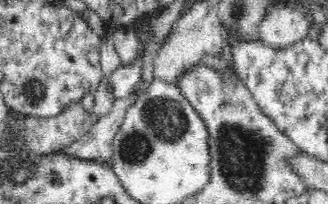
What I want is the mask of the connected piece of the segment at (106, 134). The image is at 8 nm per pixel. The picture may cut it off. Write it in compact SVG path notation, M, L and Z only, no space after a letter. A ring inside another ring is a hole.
M142 80L136 84L134 94L127 97L118 98L113 103L113 109L104 117L101 117L89 134L82 137L72 147L65 146L59 148L58 153L64 153L64 157L69 157L72 153L76 154L73 159L81 161L96 161L103 165L110 165L113 159L113 139L119 132L123 124L127 108L136 100L136 97L144 90L147 83Z

